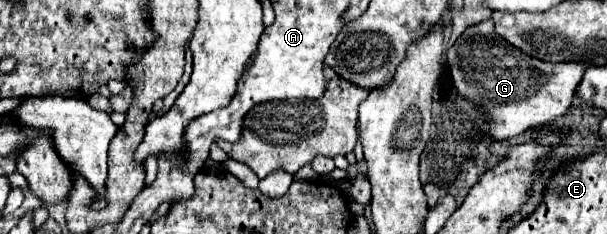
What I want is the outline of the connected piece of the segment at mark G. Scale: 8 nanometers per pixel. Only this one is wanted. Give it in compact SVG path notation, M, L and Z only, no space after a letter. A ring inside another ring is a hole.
M483 20L479 24L469 26L457 38L457 42L447 50L447 66L449 66L451 78L453 78L453 84L457 86L457 90L463 96L471 98L491 118L489 136L493 136L495 140L507 140L507 138L519 136L521 132L525 132L533 126L541 126L541 124L553 122L559 116L563 116L573 100L575 88L581 82L585 68L587 68L587 66L577 66L577 62L551 64L551 62L535 60L533 56L527 56L525 52L521 52L515 46L511 46L509 42L505 42L505 38L501 38L495 32L495 26L491 20Z

